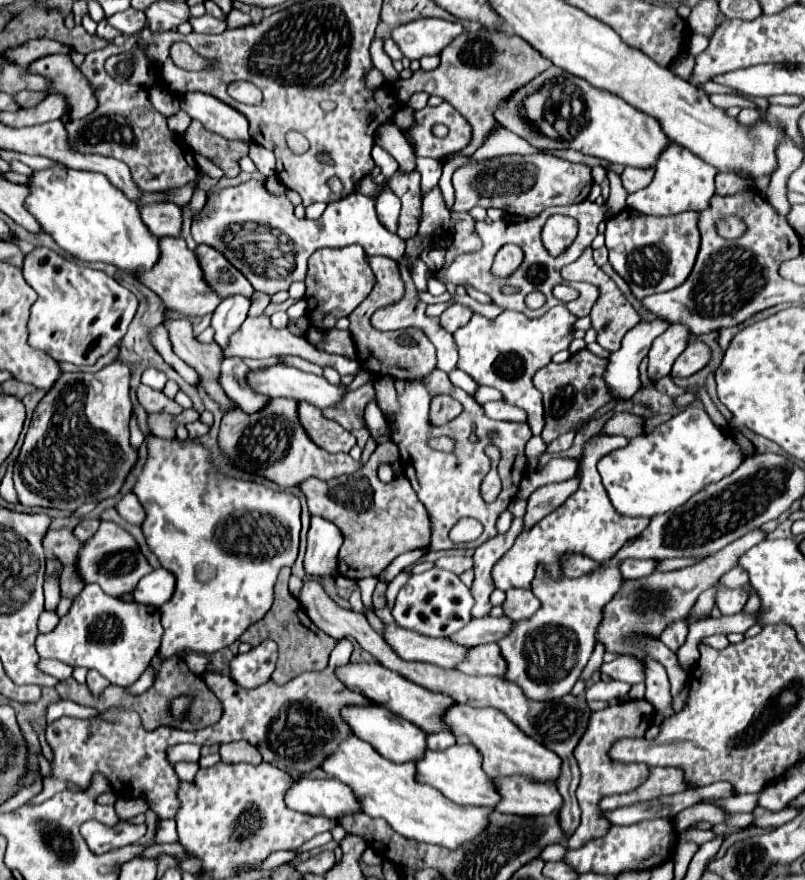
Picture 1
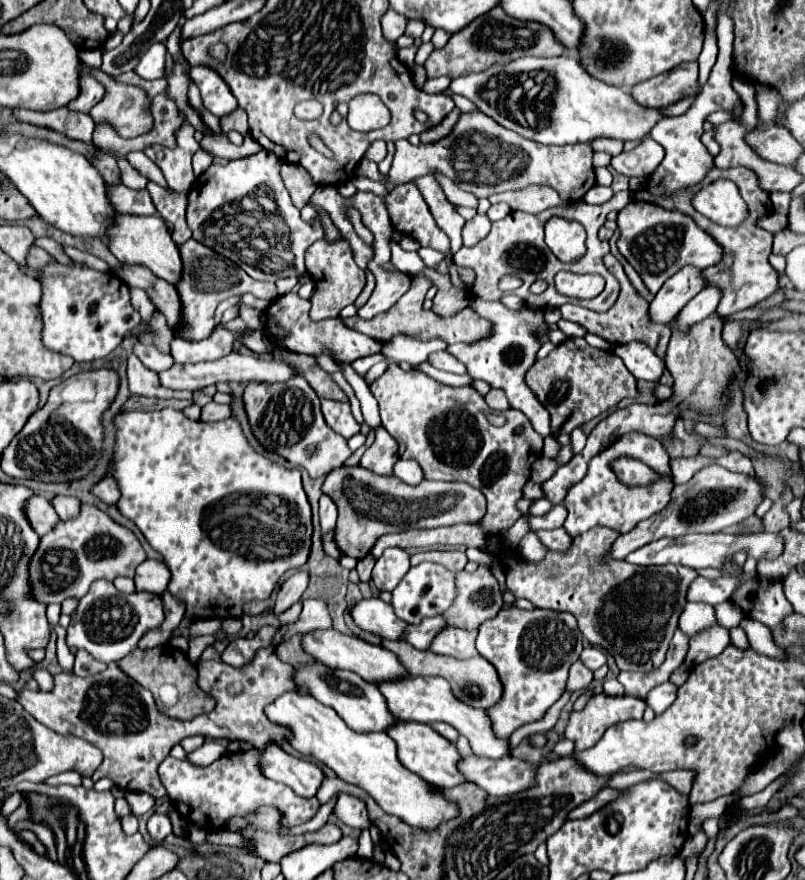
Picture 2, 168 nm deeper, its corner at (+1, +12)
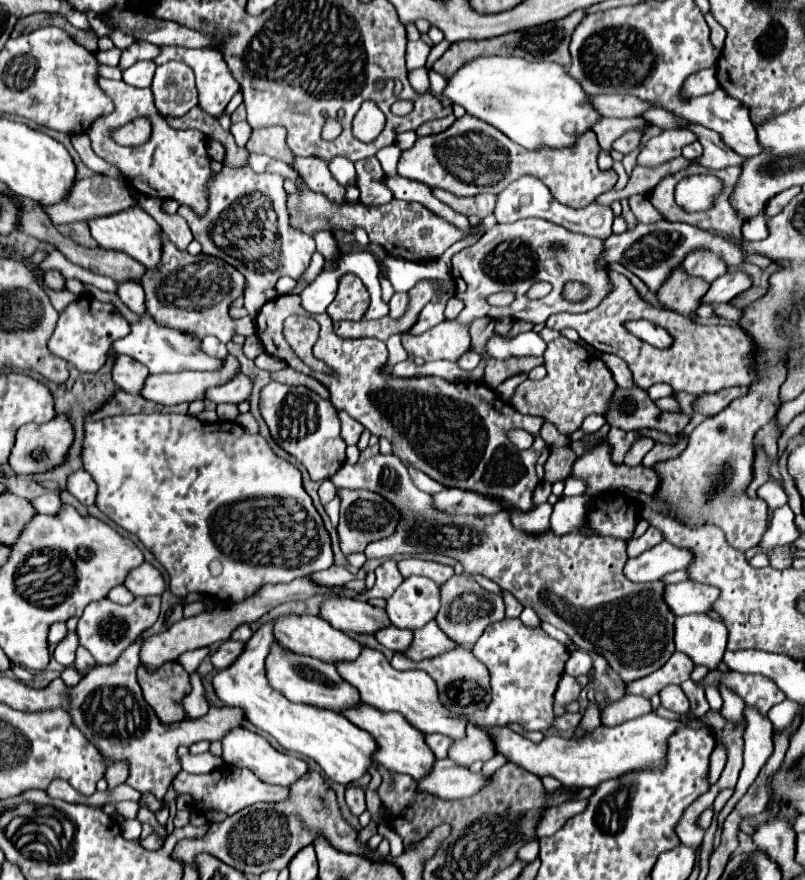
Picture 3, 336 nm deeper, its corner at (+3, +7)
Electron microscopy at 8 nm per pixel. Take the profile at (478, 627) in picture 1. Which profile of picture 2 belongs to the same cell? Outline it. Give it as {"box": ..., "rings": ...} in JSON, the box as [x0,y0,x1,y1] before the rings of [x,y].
{"box":[405,615,445,649],"rings":[[[441,615],[431,617],[431,619],[423,619],[419,625],[409,625],[405,629],[405,641],[409,645],[413,645],[415,649],[429,649],[433,637],[445,627],[445,619]]]}

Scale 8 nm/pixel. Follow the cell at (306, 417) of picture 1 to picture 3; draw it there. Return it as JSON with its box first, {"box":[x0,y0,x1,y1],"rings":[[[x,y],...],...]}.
{"box":[337,410,363,444],"rings":[[[342,410],[337,411],[337,418],[339,418],[339,422],[341,422],[341,438],[343,438],[347,444],[357,444],[363,426],[361,426],[355,418],[351,418],[347,412]]]}

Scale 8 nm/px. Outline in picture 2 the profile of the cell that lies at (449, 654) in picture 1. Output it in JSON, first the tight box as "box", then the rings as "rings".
{"box":[349,597,407,641],"rings":[[[377,597],[359,601],[357,605],[349,607],[349,613],[357,623],[357,627],[361,627],[363,631],[375,633],[383,639],[397,639],[397,641],[403,639],[403,631],[407,623],[397,619],[393,607]]]}

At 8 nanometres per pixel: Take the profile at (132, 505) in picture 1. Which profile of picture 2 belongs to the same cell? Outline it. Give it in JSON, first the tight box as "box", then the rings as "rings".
{"box":[91,477,119,505],"rings":[[[103,477],[103,479],[99,479],[93,487],[91,487],[91,493],[95,495],[95,497],[99,497],[103,503],[107,503],[107,505],[115,505],[117,501],[119,501],[119,489],[117,489],[117,483],[115,483],[115,479],[113,477]]]}

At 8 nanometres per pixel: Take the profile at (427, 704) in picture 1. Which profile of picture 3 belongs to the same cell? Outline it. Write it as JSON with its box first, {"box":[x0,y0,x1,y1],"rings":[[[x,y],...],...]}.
{"box":[275,614,363,664],"rings":[[[295,614],[279,616],[275,620],[275,640],[295,654],[311,656],[311,658],[317,658],[321,662],[331,662],[331,664],[351,662],[363,652],[363,646],[357,640],[353,640],[345,632],[333,628],[327,620],[321,620],[321,616],[307,616],[307,614],[303,614],[303,616],[295,616]]]}

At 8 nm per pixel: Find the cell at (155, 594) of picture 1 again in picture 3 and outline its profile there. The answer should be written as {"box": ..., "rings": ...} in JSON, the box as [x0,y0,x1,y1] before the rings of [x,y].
{"box":[125,562,165,596],"rings":[[[149,562],[133,568],[125,580],[125,586],[135,596],[161,596],[165,592],[165,580],[161,572]]]}

